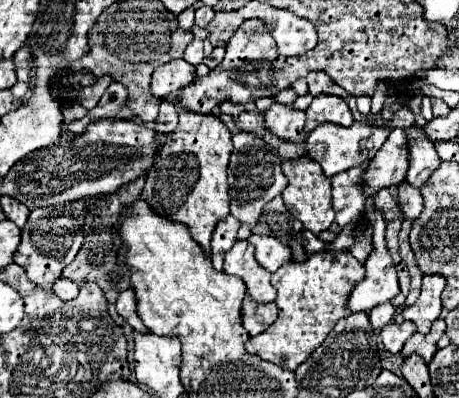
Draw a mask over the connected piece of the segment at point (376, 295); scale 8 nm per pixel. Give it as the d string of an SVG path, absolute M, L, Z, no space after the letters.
M381 209L373 211L373 253L365 261L365 279L359 281L349 297L349 311L365 311L369 313L373 307L393 299L399 293L397 283L397 271L391 263L391 257L387 253L385 245L385 215Z

